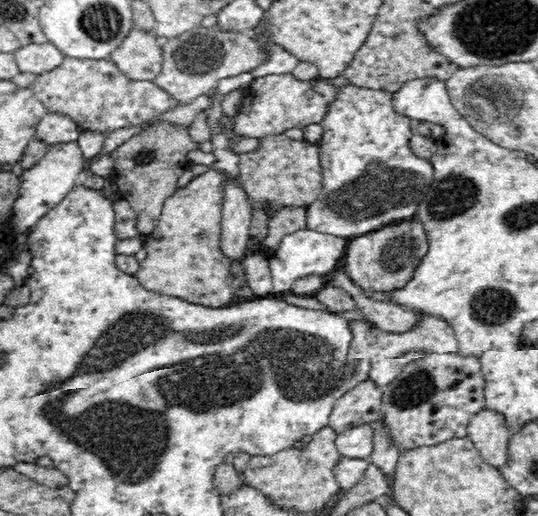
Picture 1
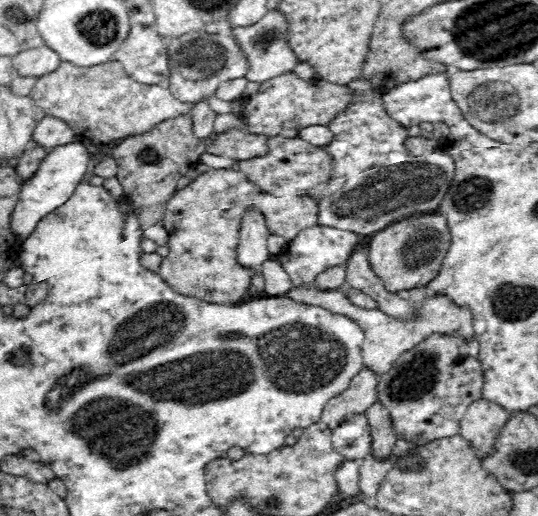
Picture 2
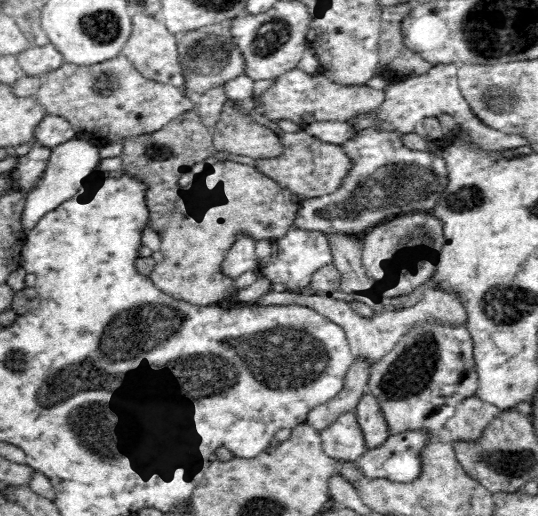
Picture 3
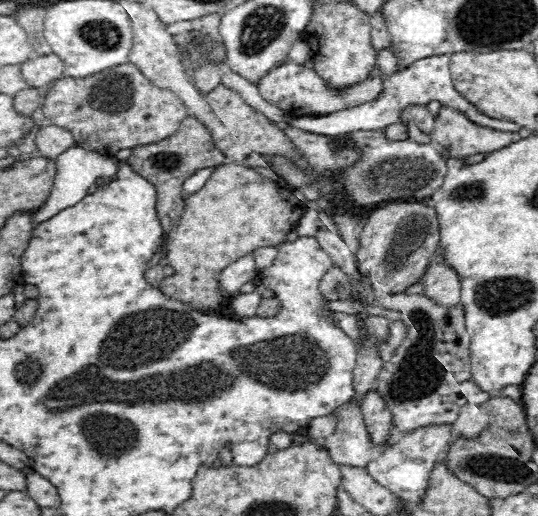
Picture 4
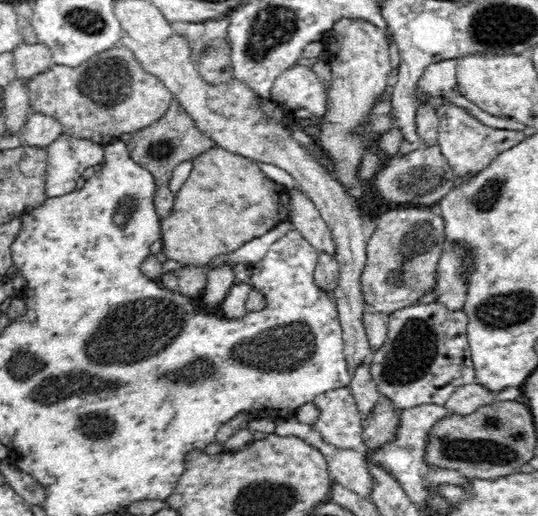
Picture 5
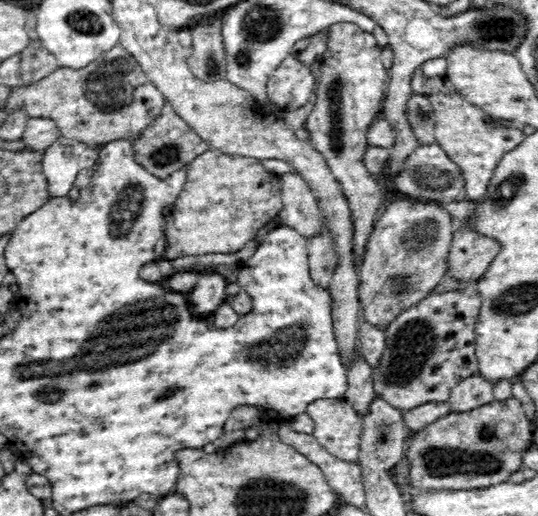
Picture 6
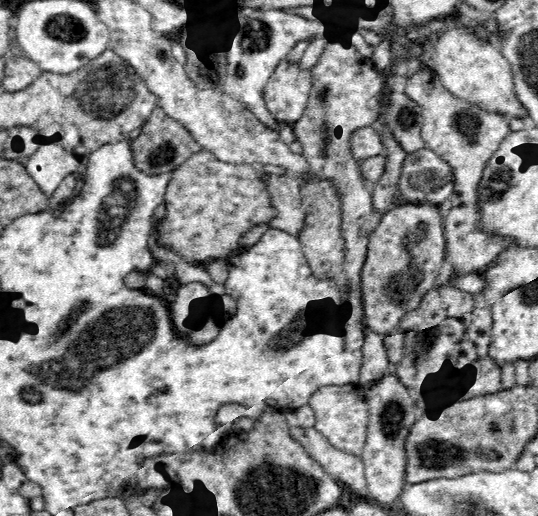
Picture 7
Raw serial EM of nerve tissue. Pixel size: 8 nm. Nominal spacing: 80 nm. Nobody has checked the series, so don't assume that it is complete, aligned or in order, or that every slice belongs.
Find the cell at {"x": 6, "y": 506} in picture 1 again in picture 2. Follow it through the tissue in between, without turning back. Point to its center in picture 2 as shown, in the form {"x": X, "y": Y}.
{"x": 14, "y": 491}

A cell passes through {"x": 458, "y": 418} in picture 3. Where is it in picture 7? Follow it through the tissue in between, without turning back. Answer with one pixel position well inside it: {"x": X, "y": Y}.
{"x": 484, "y": 379}

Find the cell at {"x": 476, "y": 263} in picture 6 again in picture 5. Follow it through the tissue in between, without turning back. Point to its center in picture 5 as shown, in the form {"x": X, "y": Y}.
{"x": 450, "y": 289}

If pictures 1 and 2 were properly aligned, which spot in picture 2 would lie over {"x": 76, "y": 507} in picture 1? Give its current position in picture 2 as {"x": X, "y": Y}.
{"x": 73, "y": 505}

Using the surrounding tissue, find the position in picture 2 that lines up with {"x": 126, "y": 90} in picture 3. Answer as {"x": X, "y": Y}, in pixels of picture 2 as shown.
{"x": 117, "y": 93}

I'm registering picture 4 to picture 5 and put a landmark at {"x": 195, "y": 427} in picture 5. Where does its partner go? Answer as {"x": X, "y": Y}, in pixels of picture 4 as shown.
{"x": 199, "y": 436}

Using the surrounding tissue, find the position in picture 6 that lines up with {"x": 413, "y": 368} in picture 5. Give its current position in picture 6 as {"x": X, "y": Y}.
{"x": 412, "y": 373}

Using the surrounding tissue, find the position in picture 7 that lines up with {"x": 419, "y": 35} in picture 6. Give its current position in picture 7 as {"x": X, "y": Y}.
{"x": 412, "y": 41}

